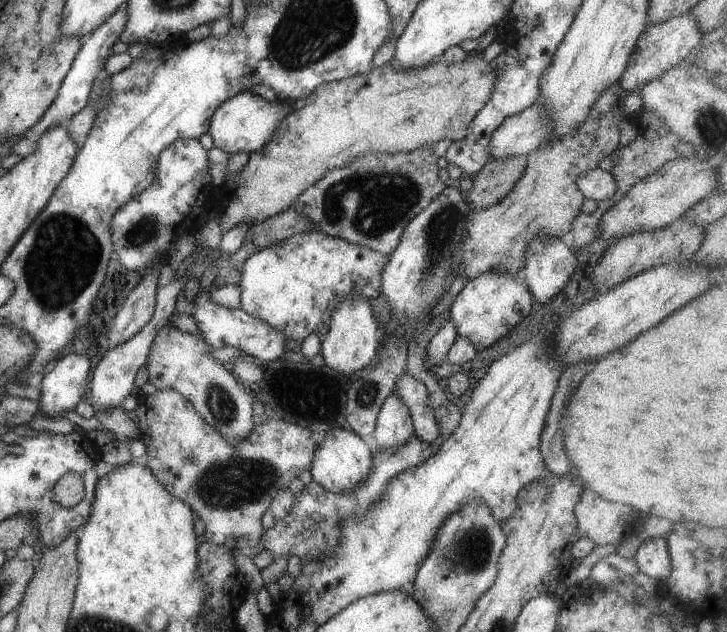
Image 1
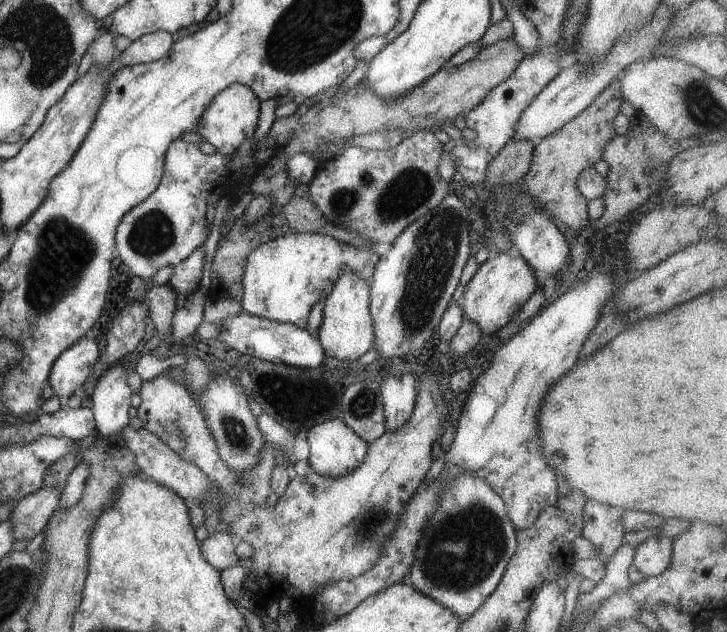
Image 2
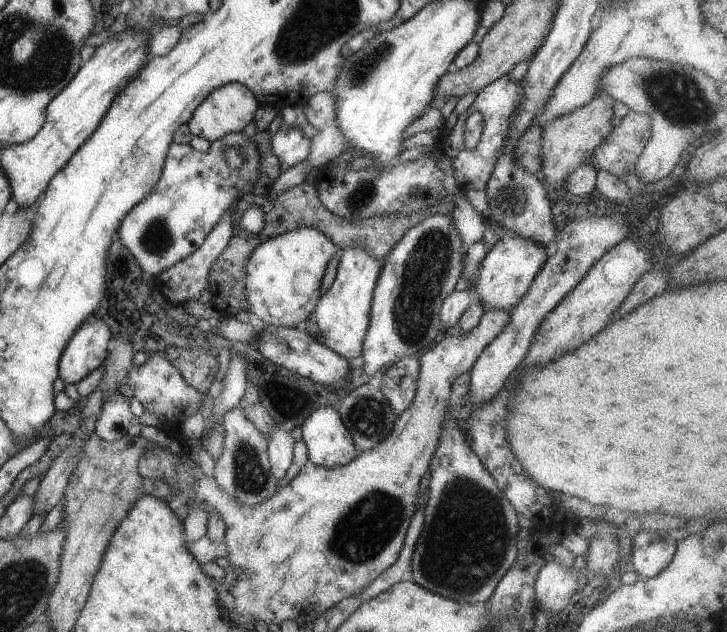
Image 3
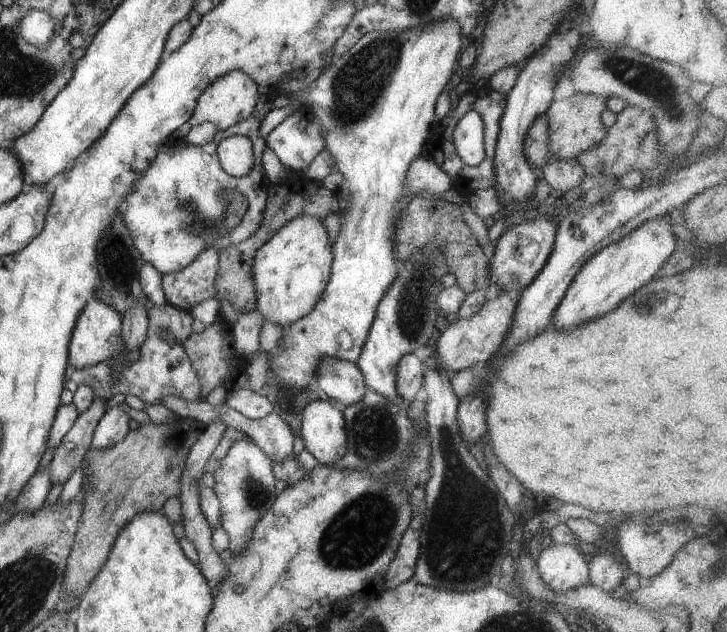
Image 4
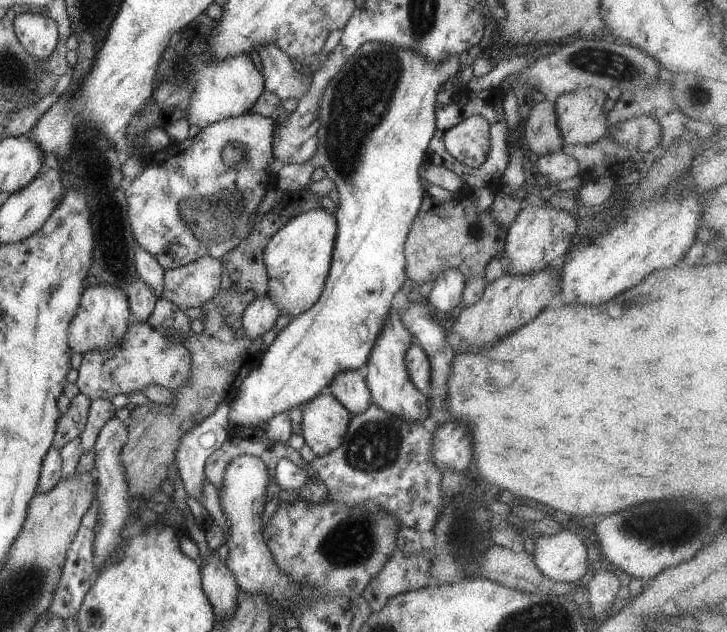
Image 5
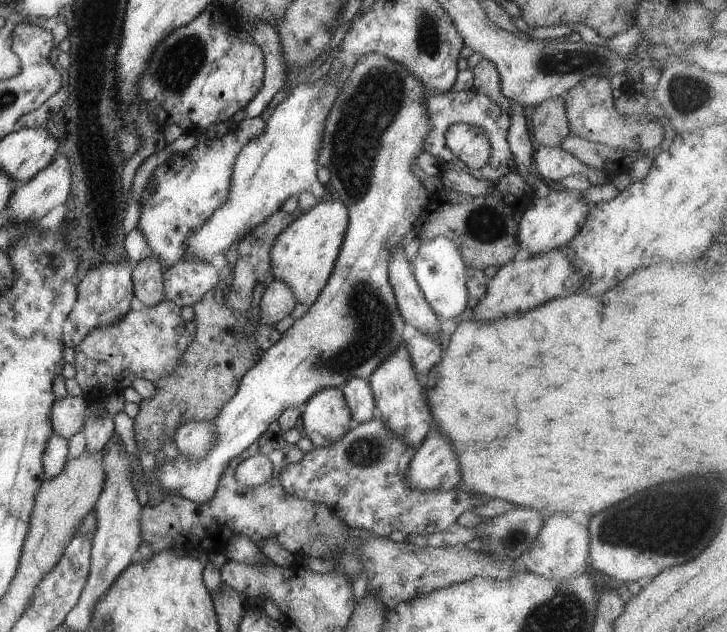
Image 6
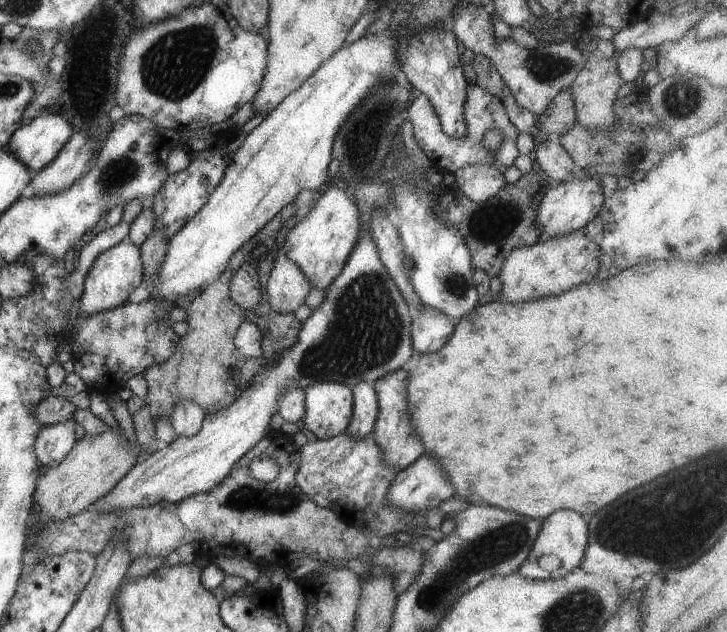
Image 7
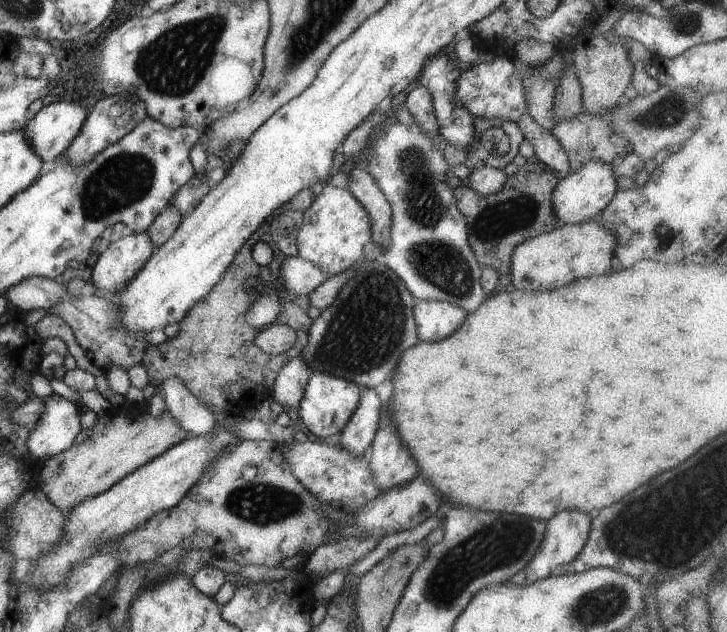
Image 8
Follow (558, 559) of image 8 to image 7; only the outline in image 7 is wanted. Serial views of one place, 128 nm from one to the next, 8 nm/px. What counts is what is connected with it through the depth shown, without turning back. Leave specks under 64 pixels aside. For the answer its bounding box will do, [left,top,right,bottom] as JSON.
[518,510,589,581]

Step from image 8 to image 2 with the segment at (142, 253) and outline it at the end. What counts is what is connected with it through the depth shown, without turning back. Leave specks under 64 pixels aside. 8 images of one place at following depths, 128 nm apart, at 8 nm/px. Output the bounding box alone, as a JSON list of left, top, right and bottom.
[47,336,99,401]

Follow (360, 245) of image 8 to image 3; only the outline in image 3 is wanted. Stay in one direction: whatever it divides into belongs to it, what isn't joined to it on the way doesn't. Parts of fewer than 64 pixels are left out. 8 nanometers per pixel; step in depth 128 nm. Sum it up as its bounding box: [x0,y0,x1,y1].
[245,227,340,327]

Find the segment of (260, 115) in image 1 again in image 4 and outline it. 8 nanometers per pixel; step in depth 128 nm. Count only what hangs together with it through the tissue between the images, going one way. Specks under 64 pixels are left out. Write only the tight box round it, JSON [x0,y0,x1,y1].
[188,70,259,131]

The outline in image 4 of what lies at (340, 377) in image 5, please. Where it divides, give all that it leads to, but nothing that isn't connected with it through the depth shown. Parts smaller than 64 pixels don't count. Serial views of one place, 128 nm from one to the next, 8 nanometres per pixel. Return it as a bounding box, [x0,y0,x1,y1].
[315,360,368,406]

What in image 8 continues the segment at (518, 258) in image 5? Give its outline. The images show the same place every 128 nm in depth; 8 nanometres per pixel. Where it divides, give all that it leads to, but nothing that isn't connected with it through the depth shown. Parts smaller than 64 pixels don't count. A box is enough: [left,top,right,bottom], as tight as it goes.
[551,160,618,225]

